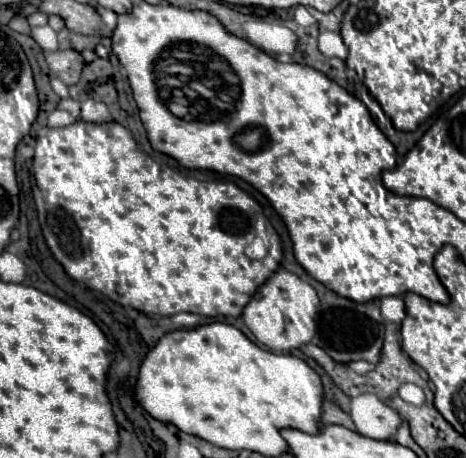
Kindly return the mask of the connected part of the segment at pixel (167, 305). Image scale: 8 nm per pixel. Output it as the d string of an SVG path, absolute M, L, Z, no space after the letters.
M73 123L69 127L47 127L41 137L37 137L35 145L35 157L29 168L29 172L35 181L33 198L39 213L39 223L43 237L47 241L47 247L51 249L53 257L65 267L69 277L73 277L79 283L85 283L89 289L95 289L103 295L107 295L111 301L117 301L121 305L133 307L147 315L177 315L181 311L205 315L205 317L239 317L243 307L249 303L253 293L259 285L263 285L279 267L271 255L267 255L261 261L253 261L245 255L245 247L253 241L255 233L255 221L259 215L259 203L251 199L247 193L243 193L239 187L229 181L199 181L193 177L181 175L174 169L164 166L159 167L149 155L137 151L133 135L121 125L93 125L93 123Z

